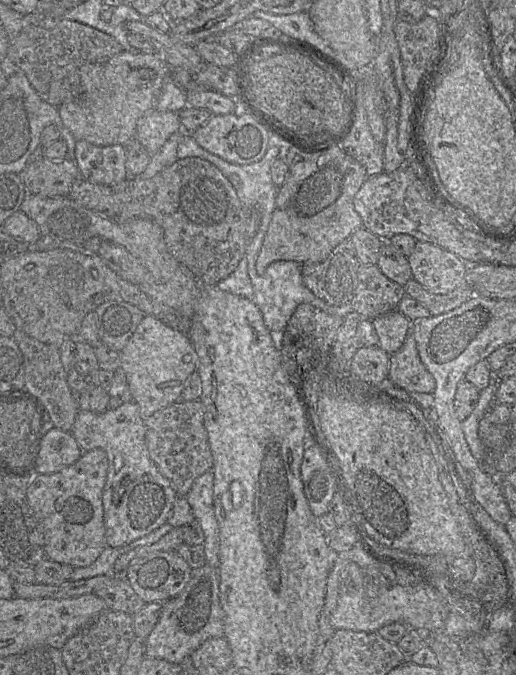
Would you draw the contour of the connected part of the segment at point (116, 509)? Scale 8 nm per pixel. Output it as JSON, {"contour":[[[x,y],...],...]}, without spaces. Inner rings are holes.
{"contour":[[[126,402],[103,413],[80,410],[71,433],[83,452],[102,449],[107,454],[108,470],[102,498],[106,546],[125,546],[168,521],[178,494],[149,456],[144,420],[135,402]]]}

